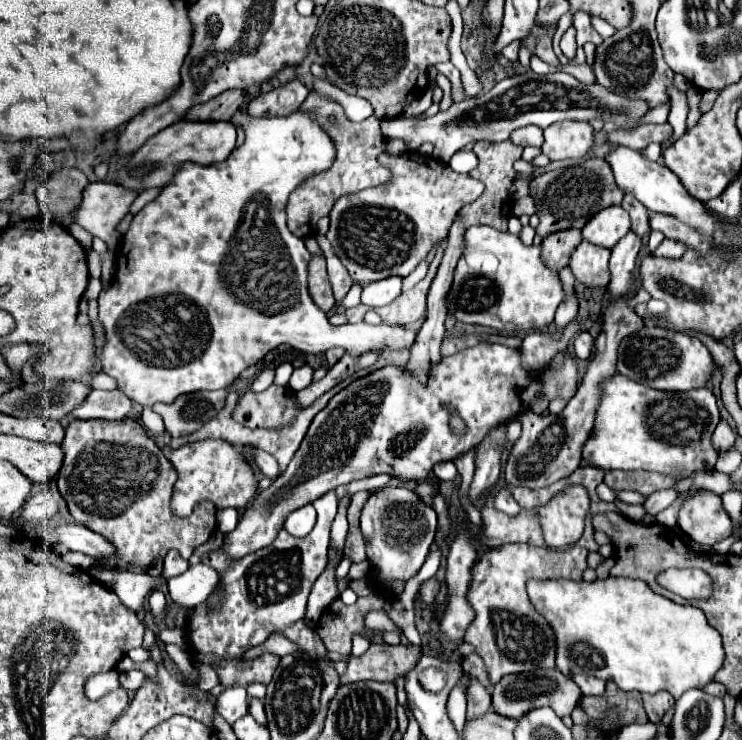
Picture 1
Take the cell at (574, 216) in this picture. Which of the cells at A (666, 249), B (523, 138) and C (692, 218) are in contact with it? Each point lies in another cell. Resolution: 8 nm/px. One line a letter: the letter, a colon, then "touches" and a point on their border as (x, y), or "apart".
A: apart
B: apart
C: touches (614, 176)

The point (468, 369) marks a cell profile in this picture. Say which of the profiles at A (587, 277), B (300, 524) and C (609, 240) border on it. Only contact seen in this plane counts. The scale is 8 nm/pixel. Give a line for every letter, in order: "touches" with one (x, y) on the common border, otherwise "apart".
A: apart
B: touches (293, 511)
C: apart

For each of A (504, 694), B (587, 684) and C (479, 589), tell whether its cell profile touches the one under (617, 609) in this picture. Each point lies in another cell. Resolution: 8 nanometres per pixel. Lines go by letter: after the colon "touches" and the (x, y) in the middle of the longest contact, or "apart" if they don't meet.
A: touches (562, 672)
B: touches (589, 675)
C: touches (541, 613)

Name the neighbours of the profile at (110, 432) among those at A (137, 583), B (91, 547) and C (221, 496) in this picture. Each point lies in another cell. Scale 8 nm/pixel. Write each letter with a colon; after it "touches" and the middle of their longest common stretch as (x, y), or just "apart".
A: touches (115, 567)
B: touches (102, 537)
C: touches (172, 492)

